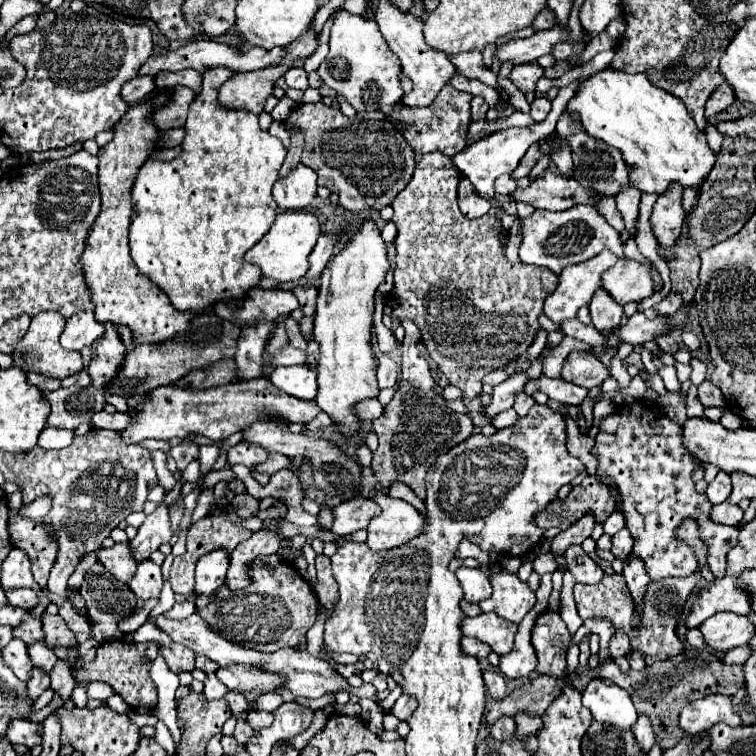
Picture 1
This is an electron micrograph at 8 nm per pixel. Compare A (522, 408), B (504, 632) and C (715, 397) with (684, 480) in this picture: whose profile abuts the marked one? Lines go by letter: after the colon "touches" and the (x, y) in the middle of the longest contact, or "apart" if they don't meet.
A: apart
B: apart
C: apart

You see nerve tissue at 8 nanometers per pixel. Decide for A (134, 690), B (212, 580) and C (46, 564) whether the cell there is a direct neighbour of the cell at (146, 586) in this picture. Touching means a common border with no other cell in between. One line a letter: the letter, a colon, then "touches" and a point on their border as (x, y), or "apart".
A: apart
B: apart
C: apart

